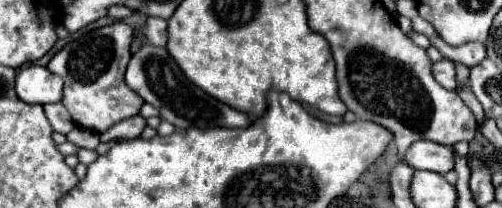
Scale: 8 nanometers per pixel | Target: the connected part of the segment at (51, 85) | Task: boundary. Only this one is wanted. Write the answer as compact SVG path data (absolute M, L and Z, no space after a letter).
M40 65L24 67L16 77L16 93L26 103L58 103L62 99L62 85L62 77Z

